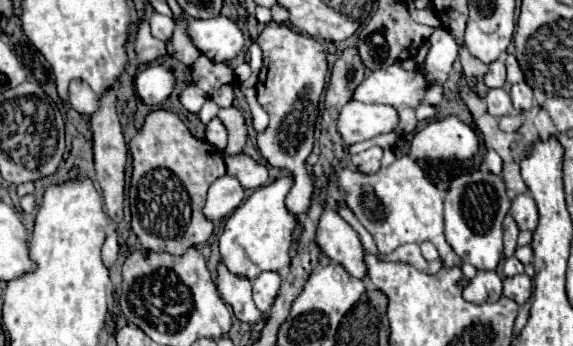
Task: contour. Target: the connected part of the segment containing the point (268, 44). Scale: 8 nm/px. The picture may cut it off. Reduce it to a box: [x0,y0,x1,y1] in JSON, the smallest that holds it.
[257,22,325,218]

